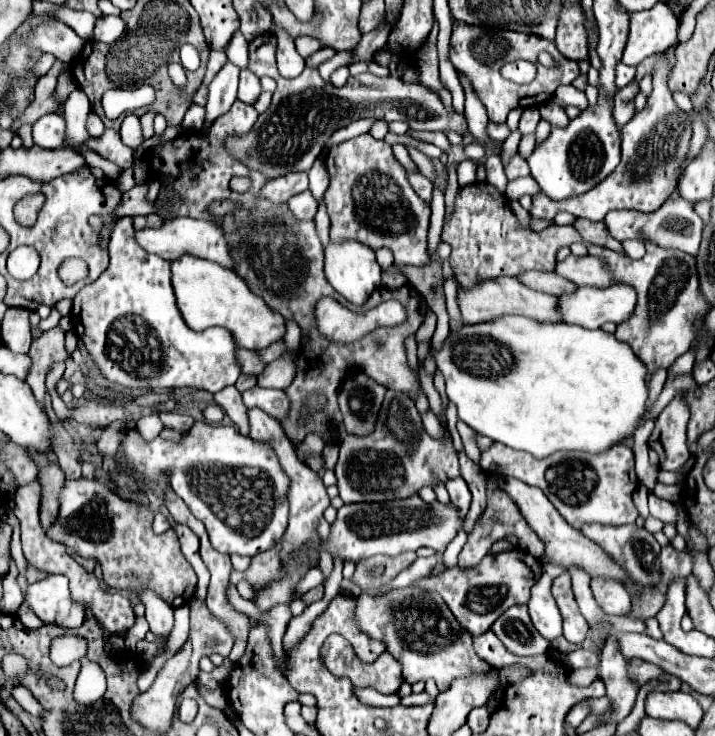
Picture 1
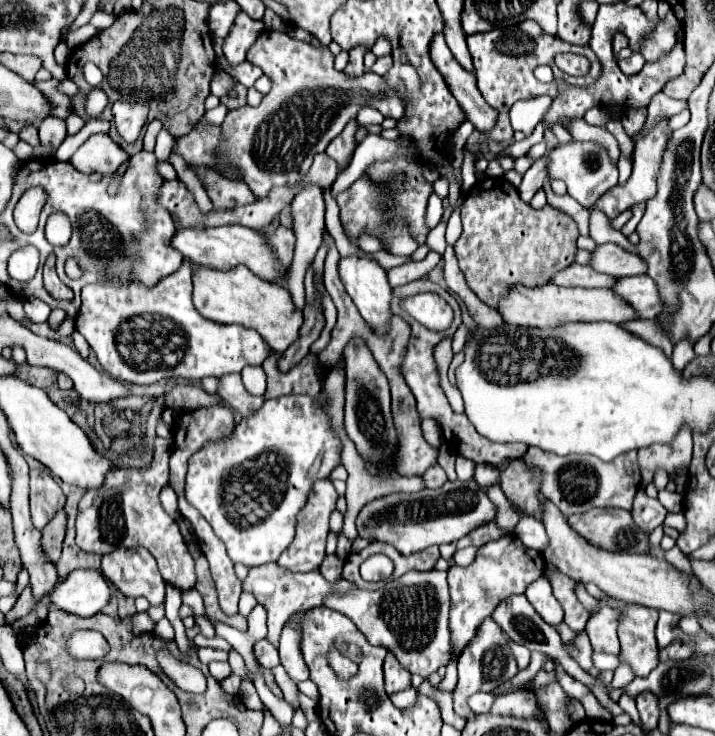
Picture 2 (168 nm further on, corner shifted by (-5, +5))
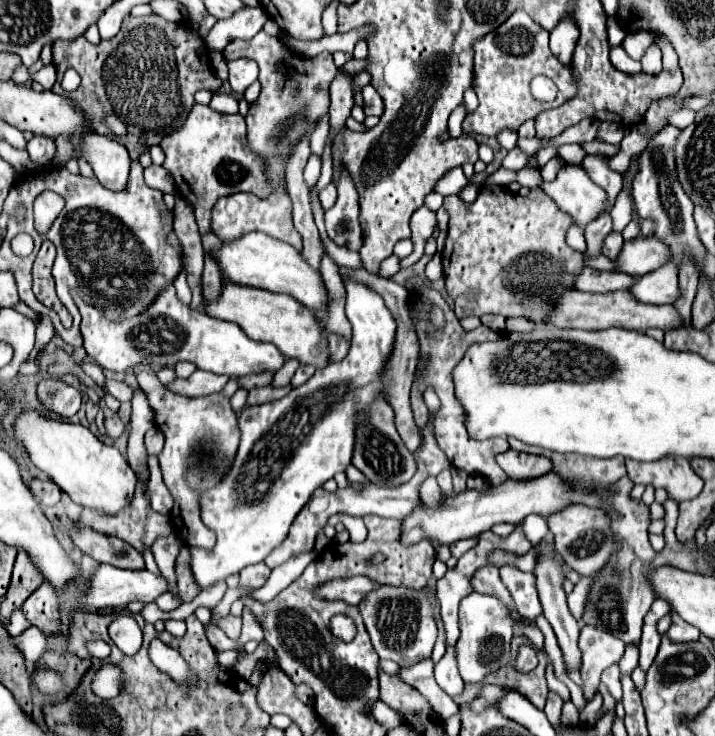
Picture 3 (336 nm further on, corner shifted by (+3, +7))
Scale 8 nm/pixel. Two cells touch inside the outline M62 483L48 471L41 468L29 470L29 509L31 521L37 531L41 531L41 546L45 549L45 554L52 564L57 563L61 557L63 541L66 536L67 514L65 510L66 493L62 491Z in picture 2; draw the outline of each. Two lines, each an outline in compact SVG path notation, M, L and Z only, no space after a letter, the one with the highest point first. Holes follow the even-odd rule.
M41 468L29 470L29 509L32 524L34 524L34 528L37 531L42 532L42 529L50 522L56 512L65 508L67 491L62 491L60 486L63 487L62 483L56 477L50 475L48 471L42 471Z
M65 508L56 512L50 522L45 525L41 532L41 546L52 564L57 563L61 557L63 541L66 536L67 514Z

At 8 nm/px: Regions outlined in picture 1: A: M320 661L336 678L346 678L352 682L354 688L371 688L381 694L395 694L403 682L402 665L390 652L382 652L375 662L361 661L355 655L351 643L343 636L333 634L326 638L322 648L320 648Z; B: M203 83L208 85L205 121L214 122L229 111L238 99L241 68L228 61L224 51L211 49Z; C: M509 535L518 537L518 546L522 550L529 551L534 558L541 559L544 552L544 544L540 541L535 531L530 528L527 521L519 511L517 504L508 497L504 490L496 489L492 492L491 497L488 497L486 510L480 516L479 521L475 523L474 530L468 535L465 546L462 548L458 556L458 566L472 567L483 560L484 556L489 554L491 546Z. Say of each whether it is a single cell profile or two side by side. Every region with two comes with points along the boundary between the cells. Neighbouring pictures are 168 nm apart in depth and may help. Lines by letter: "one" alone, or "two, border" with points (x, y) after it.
A: one
B: two, border (228, 61), (216, 73), (207, 84)
C: one

